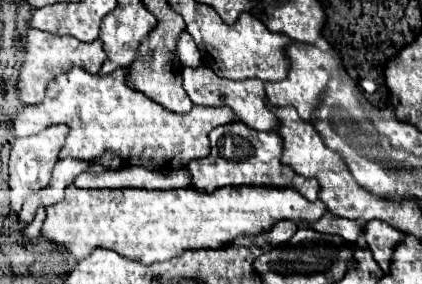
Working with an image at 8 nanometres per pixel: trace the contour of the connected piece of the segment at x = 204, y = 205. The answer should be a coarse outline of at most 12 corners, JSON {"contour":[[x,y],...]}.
{"contour":[[67,188],[41,238],[141,264],[317,222],[291,188]]}

